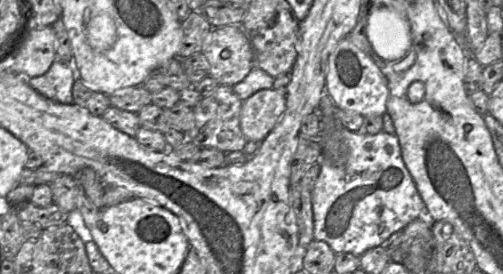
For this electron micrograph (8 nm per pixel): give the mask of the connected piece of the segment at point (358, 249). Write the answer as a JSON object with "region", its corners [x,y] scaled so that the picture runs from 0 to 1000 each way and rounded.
{"region":[[[664,416],[644,427],[638,522],[638,620],[618,715],[626,876],[646,880],[668,927],[700,923],[716,938],[732,909],[763,894],[781,850],[815,810],[843,792],[845,741],[803,599],[787,489],[761,474],[746,493],[698,482],[674,453]]]}

